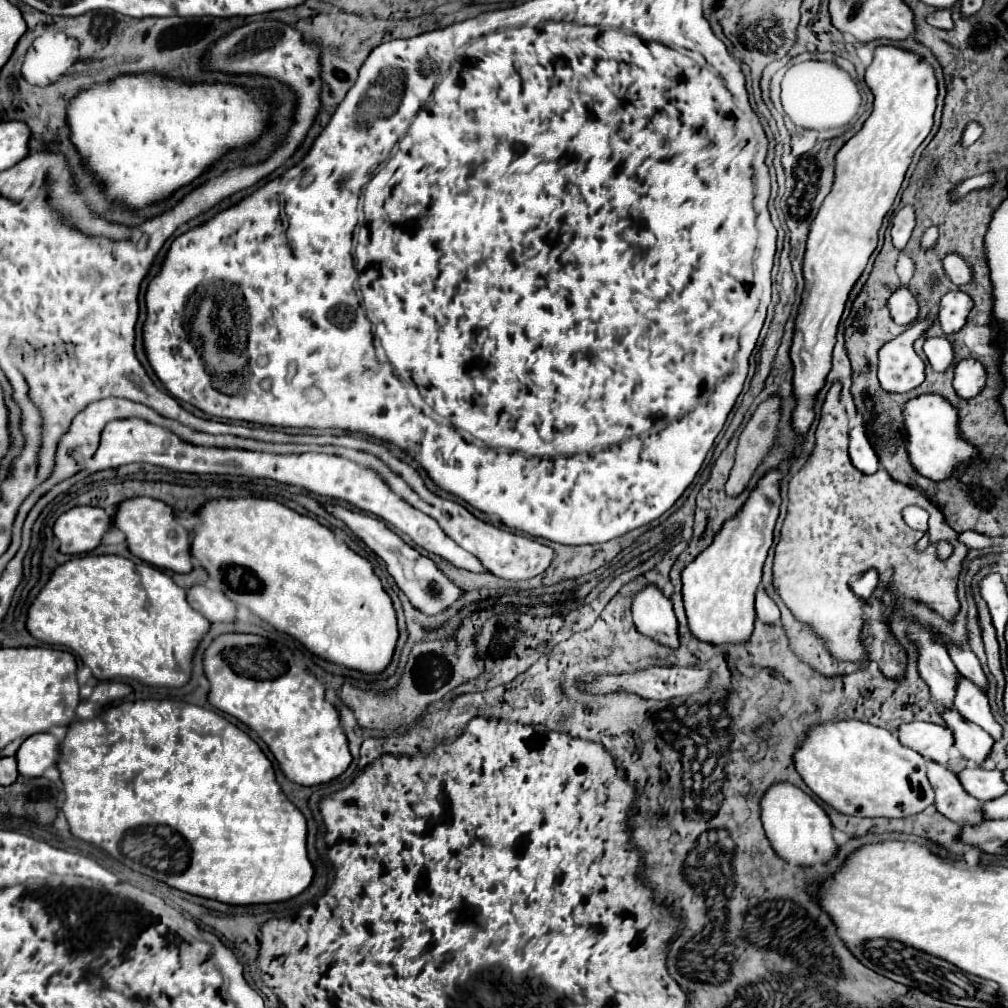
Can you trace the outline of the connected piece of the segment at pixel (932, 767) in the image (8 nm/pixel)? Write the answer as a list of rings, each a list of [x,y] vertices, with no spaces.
[[[929,762],[927,776],[935,790],[935,806],[945,818],[957,824],[971,824],[971,826],[987,820],[985,814],[981,814],[983,802],[977,802],[977,798],[965,794],[959,778],[951,770],[935,762]]]

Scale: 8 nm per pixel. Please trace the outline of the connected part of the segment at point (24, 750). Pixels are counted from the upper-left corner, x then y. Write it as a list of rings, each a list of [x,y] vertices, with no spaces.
[[[49,732],[33,734],[27,738],[21,748],[15,754],[19,774],[37,778],[41,776],[49,766],[55,766],[59,758],[59,740],[51,736]]]

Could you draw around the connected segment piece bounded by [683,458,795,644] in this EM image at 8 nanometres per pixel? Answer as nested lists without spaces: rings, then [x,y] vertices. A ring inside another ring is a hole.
[[[795,458],[781,468],[769,470],[751,490],[741,510],[723,522],[709,548],[705,548],[683,570],[683,604],[691,632],[709,644],[747,642],[755,622],[755,592],[761,582],[761,568],[773,542],[773,526],[781,506],[781,480]]]

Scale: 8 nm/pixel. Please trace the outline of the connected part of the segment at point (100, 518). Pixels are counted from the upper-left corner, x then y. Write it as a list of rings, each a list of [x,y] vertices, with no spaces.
[[[75,506],[55,520],[53,534],[63,554],[87,554],[95,550],[109,526],[111,516],[103,508]]]

